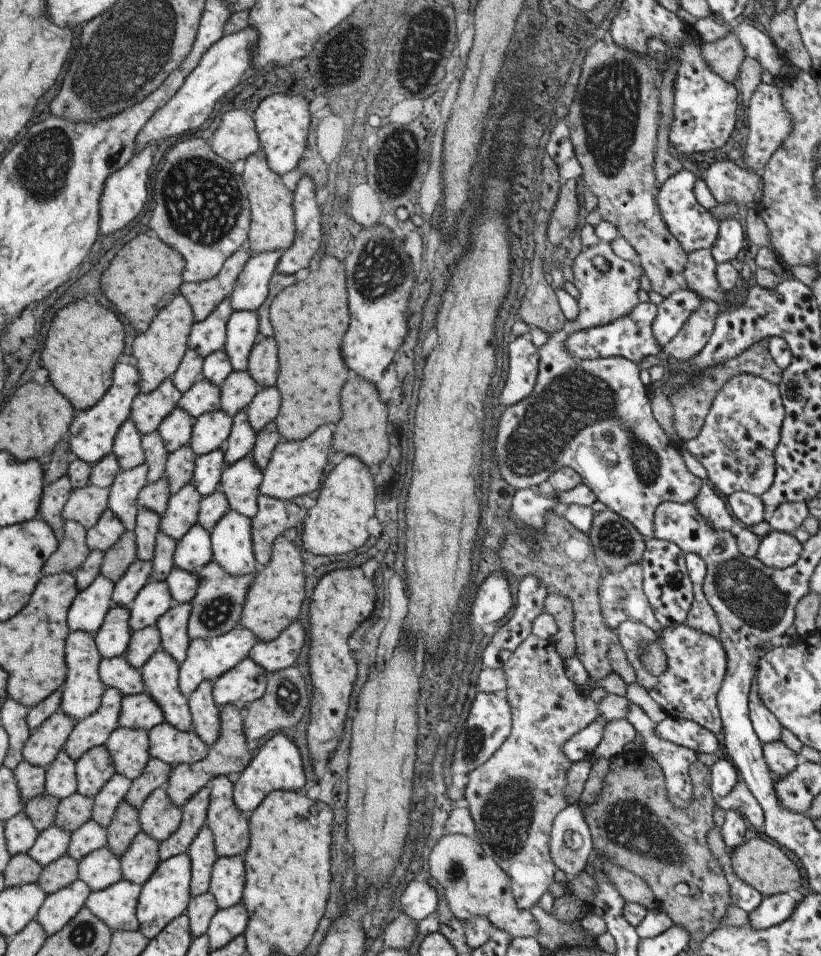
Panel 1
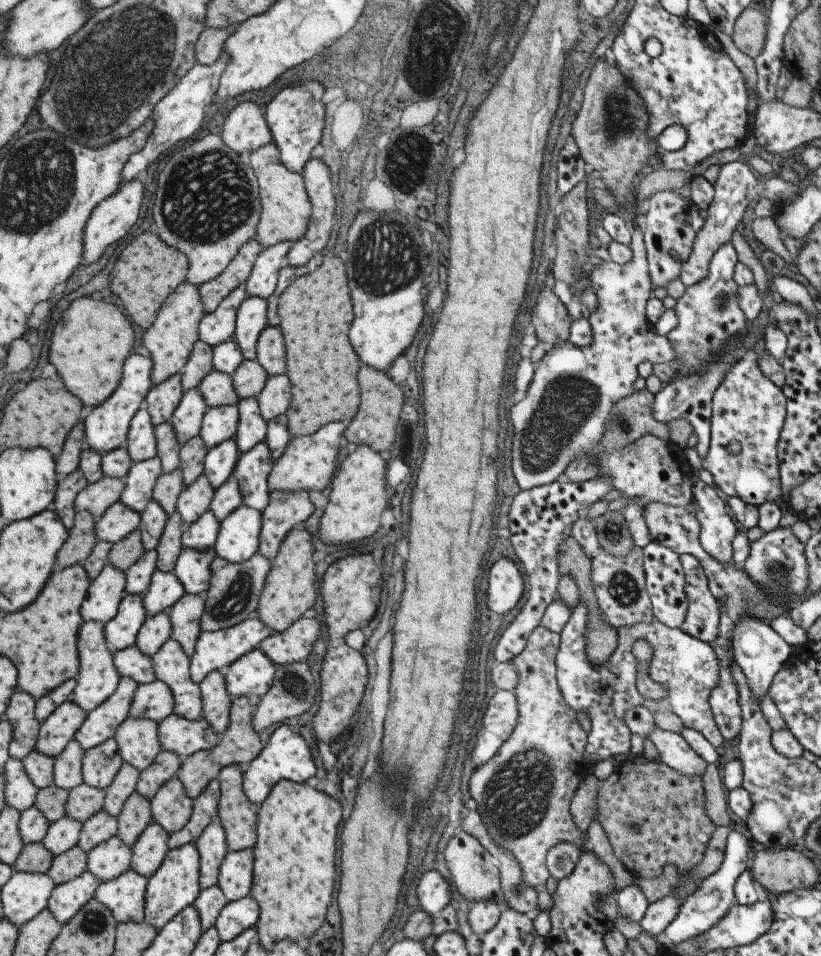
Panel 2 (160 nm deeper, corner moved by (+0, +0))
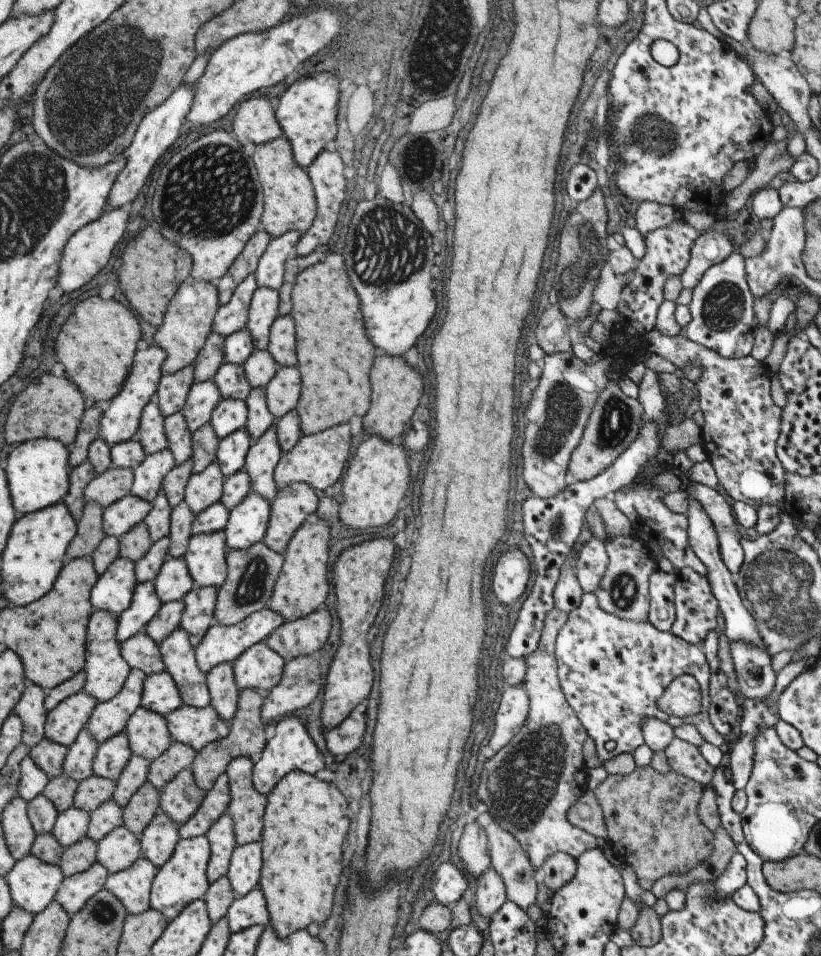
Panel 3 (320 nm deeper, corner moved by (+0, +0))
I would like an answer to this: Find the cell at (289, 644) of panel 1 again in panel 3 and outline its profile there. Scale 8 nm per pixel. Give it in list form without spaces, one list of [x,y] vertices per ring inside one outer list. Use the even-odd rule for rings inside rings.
[[[326,610],[311,612],[303,618],[282,623],[263,642],[284,662],[299,656],[316,655],[326,642],[331,616]]]

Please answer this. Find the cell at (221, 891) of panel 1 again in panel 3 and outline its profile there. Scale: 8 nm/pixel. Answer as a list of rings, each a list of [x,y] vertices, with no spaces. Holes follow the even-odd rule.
[[[259,841],[236,846],[229,856],[226,878],[233,894],[247,895],[257,887],[261,869],[261,844]]]

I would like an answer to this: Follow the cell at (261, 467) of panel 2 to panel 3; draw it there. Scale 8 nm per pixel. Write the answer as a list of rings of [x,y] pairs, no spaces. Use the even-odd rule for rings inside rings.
[[[273,425],[263,432],[259,440],[251,442],[245,454],[243,472],[249,478],[250,491],[269,503],[277,495],[278,489],[273,484],[273,470],[281,456]]]

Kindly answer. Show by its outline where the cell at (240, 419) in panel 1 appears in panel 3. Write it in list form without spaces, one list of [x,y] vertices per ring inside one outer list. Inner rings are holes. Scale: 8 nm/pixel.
[[[263,387],[250,388],[249,395],[244,399],[244,402],[247,410],[247,417],[243,430],[249,434],[249,438],[254,442],[263,436],[263,432],[265,432],[267,428],[271,428],[275,419],[266,408],[265,392]]]

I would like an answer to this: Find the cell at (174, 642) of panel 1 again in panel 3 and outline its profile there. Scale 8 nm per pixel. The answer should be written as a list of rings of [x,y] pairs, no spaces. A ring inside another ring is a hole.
[[[194,586],[181,598],[183,610],[181,610],[179,628],[183,628],[183,632],[187,632],[189,644],[194,649],[200,644],[205,632],[213,624],[213,606],[216,595],[216,588]]]

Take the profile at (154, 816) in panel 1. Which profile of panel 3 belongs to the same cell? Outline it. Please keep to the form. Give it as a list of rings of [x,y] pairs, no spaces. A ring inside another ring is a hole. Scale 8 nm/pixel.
[[[189,768],[181,770],[159,792],[158,812],[178,826],[195,813],[205,794],[195,786]]]

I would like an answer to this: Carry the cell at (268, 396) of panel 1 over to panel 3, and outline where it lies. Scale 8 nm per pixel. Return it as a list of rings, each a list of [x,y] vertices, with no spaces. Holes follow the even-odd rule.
[[[295,366],[279,367],[275,375],[264,388],[266,408],[275,420],[295,409],[300,384]]]

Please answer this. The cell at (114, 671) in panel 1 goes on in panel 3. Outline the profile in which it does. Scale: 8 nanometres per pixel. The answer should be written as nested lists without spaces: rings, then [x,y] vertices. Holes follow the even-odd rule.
[[[144,631],[121,643],[120,654],[129,668],[141,670],[145,676],[164,671],[158,644],[155,644]]]

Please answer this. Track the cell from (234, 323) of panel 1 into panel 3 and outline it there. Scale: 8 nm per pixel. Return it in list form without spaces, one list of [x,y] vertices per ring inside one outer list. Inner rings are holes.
[[[259,288],[252,293],[247,322],[244,329],[249,332],[254,350],[265,350],[269,326],[277,317],[278,292],[269,288]]]

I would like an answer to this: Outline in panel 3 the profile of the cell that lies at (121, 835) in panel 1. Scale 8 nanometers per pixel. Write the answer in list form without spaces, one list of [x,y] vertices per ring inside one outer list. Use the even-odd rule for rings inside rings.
[[[149,782],[141,784],[122,808],[122,826],[140,838],[159,809],[159,794]]]

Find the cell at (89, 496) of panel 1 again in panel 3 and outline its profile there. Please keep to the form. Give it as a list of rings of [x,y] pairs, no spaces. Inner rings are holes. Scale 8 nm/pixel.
[[[110,467],[98,474],[83,488],[83,500],[95,502],[102,509],[129,495],[133,472],[131,468]]]

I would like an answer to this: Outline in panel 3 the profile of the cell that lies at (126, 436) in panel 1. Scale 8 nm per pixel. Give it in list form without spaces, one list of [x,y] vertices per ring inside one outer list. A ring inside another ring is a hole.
[[[153,399],[143,406],[134,439],[141,444],[145,456],[166,449],[167,438],[163,432],[163,420]]]

